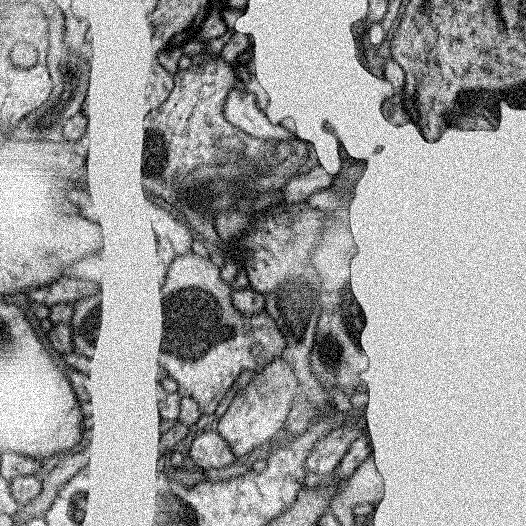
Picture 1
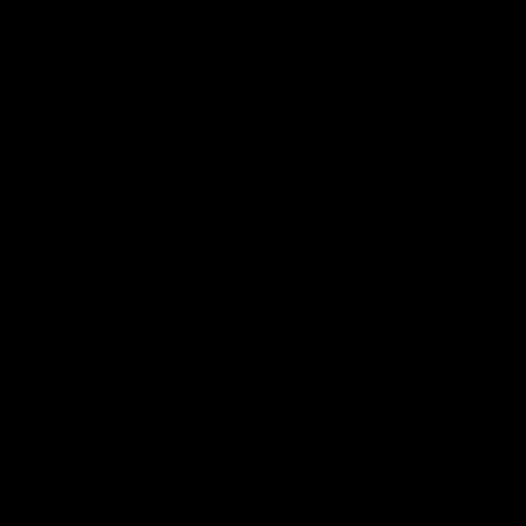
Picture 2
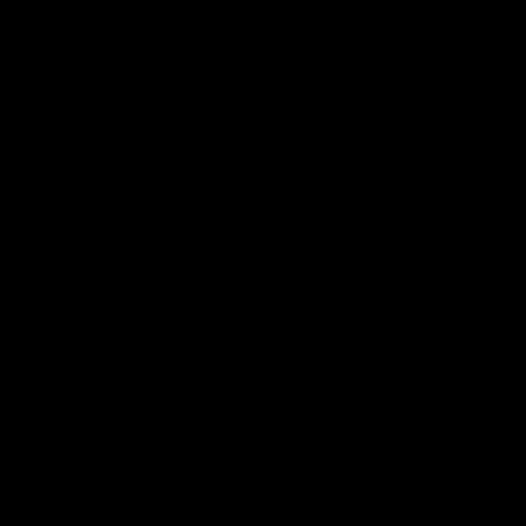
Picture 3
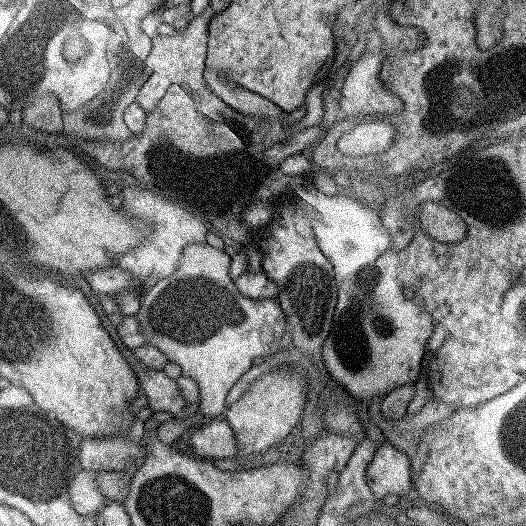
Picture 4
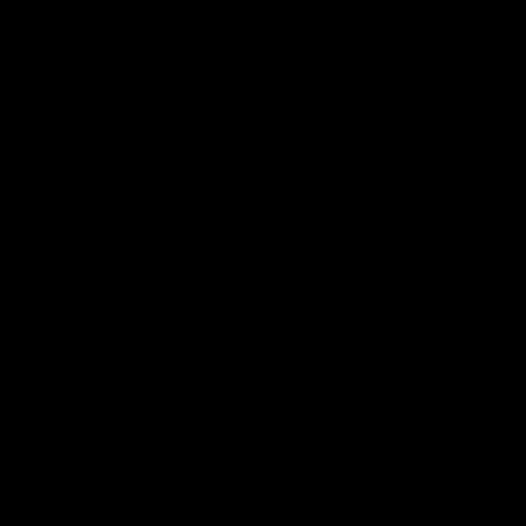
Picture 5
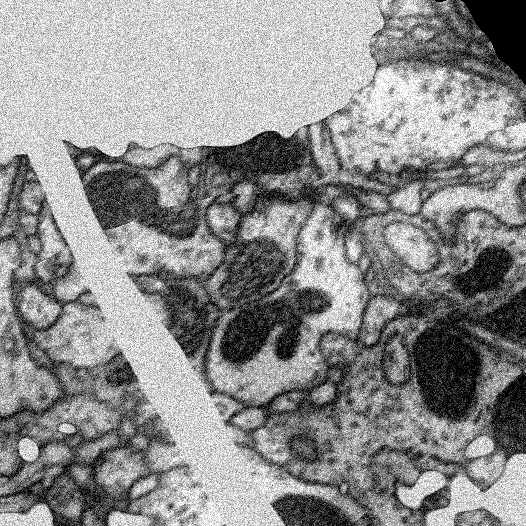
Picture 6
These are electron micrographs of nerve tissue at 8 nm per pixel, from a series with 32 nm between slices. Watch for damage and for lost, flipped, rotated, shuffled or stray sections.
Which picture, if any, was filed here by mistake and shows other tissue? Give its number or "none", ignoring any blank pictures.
none

